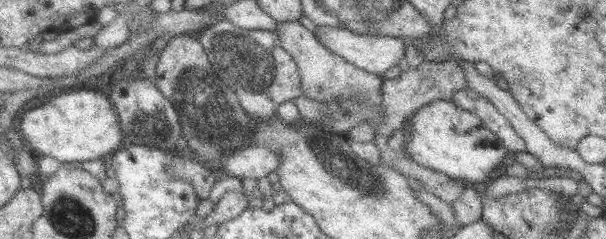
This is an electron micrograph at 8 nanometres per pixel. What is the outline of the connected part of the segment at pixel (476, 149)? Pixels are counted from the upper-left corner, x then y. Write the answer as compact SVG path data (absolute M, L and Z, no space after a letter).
M430 101L407 120L410 136L406 140L406 154L409 160L475 188L483 187L498 175L502 161L509 155L502 141L484 127L482 120L450 101Z

